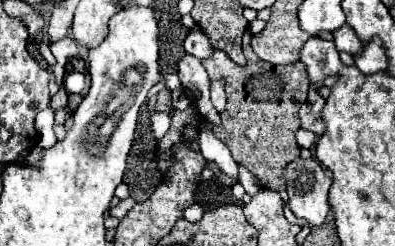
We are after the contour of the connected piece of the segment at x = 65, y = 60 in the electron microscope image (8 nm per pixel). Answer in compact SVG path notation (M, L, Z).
M63 38L63 40L53 42L49 46L51 46L51 52L53 52L55 60L57 60L55 76L57 76L57 85L61 88L64 82L65 66L69 64L71 58L79 58L79 46L75 44L73 38Z

